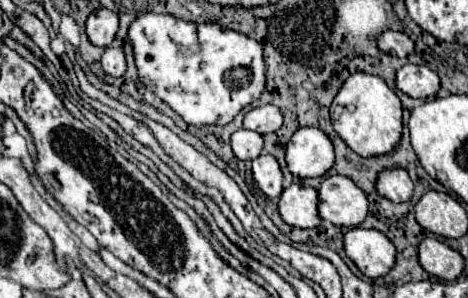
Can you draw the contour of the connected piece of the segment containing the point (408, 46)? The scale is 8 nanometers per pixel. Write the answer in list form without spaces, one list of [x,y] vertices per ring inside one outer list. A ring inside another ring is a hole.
[[[386,30],[386,32],[380,34],[380,38],[376,38],[376,44],[382,52],[398,56],[398,58],[410,56],[414,52],[414,42],[404,32]]]

